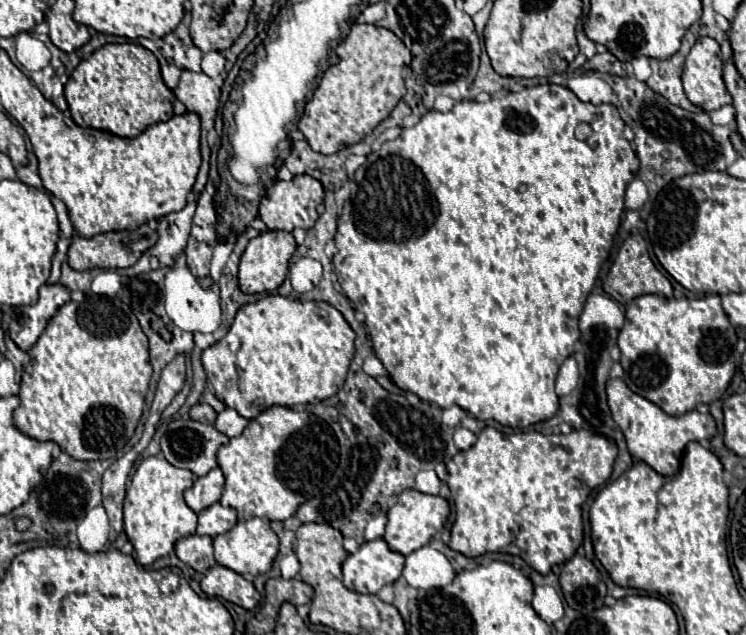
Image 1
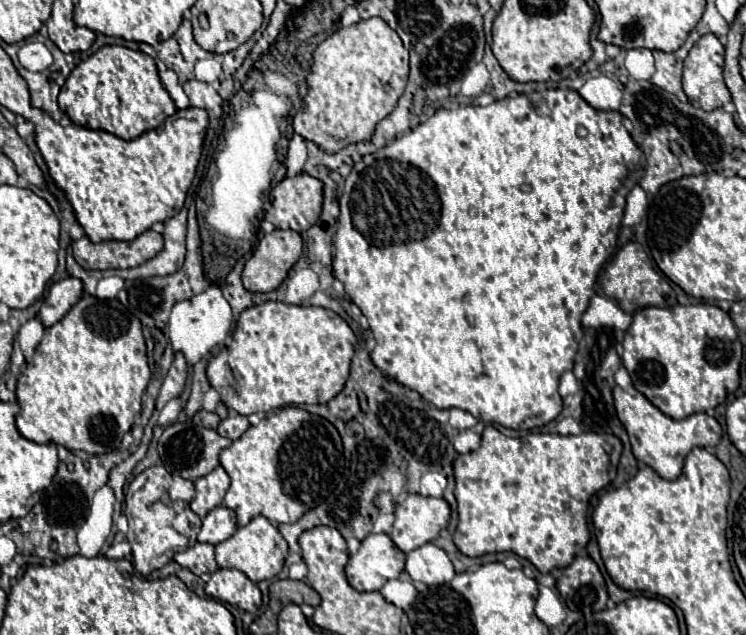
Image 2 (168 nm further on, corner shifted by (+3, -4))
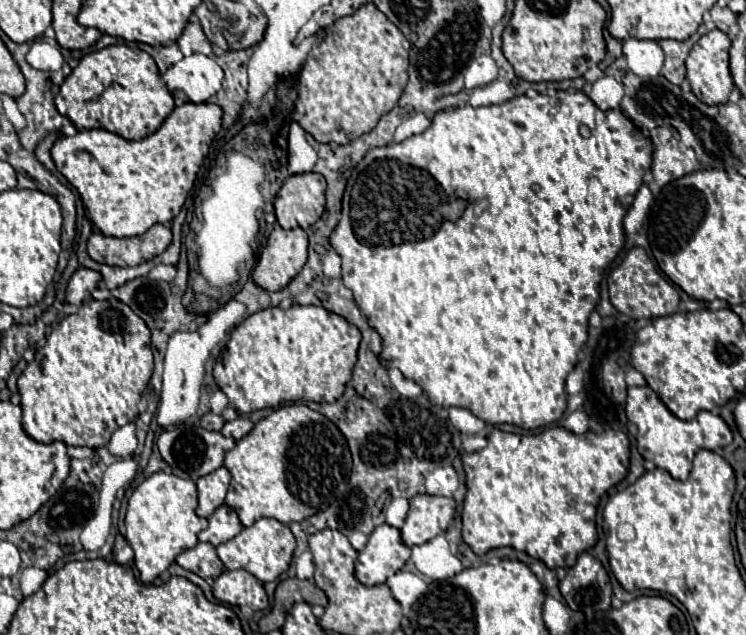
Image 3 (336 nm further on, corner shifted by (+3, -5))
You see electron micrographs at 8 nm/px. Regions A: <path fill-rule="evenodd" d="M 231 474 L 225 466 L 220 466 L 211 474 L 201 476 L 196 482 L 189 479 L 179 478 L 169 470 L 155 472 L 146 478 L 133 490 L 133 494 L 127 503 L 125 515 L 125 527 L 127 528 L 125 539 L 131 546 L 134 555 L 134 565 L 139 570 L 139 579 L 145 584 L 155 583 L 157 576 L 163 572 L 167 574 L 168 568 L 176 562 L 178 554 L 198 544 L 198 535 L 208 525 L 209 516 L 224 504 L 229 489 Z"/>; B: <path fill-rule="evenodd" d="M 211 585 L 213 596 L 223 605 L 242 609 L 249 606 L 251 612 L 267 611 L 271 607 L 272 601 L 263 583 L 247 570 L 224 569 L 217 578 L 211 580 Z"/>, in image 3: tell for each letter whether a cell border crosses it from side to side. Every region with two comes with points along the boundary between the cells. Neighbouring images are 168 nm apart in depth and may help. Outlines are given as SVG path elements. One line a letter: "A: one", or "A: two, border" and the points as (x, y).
A: two, border (196, 482), (197, 504), (194, 511), (200, 517), (207, 519)
B: one

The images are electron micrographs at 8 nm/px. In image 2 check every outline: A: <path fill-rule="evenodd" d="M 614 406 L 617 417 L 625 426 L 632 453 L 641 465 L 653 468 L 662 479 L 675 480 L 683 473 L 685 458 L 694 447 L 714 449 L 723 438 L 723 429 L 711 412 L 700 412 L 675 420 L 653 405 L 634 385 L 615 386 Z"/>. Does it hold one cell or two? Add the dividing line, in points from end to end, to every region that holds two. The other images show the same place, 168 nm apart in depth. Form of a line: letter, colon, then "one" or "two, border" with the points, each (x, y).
A: one

